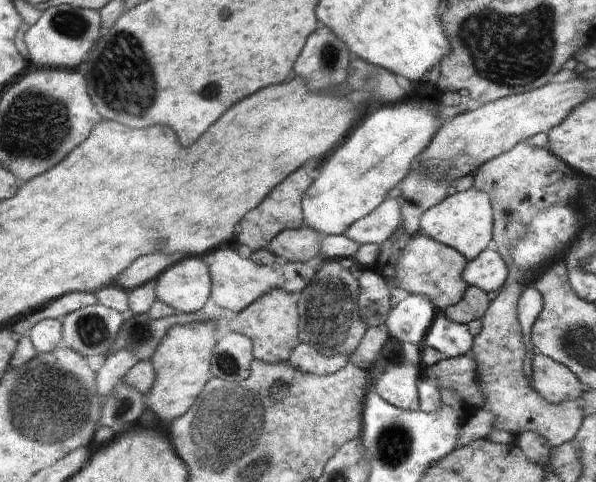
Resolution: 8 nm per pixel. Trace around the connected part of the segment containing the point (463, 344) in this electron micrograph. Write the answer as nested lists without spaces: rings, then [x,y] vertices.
[[[438,313],[424,339],[427,346],[446,354],[447,358],[465,355],[474,348],[475,337],[466,324],[452,322],[446,314]]]

